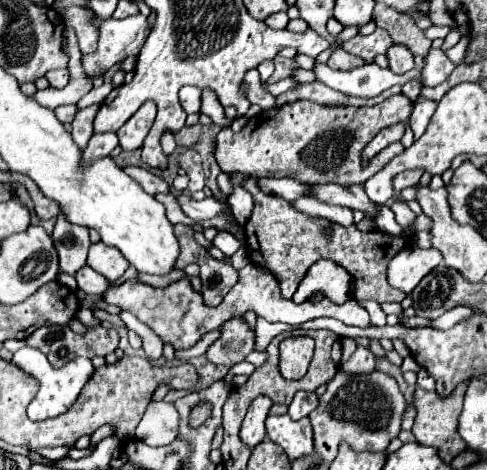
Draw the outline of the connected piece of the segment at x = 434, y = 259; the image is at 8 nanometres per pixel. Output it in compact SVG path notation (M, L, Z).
M409 243L389 263L389 269L387 269L389 285L405 293L411 293L417 287L417 283L441 263L441 259L443 257L441 253L437 253L437 249L431 249L431 247L421 249L415 243Z

